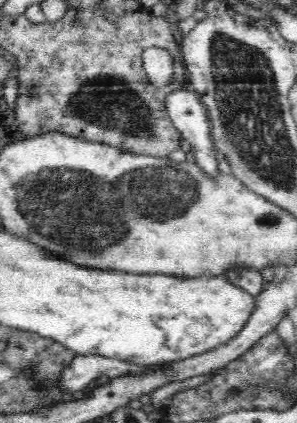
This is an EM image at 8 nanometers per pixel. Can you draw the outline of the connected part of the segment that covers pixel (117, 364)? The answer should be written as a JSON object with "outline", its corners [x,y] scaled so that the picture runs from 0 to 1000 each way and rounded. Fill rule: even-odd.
{"outline":[[[256,837],[236,863],[209,877],[202,915],[253,927],[337,887],[357,884],[374,894],[475,891],[485,882],[539,882],[545,872],[566,872],[566,863],[488,863],[347,839]]]}

